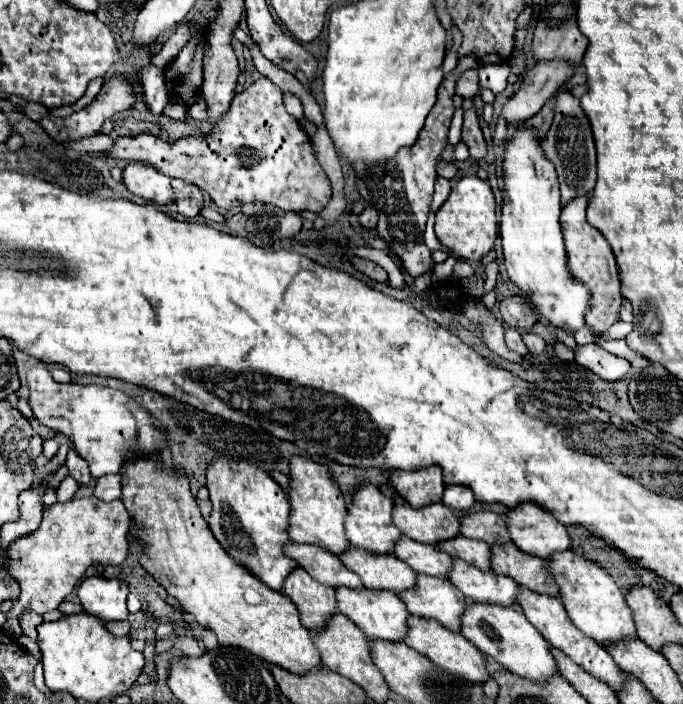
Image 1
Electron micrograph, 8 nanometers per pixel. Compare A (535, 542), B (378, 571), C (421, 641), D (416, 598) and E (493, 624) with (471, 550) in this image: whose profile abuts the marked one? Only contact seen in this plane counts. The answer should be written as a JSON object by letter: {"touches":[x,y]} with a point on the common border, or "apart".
{"A":"apart","B":"apart","C":"apart","D":"apart","E":"apart"}

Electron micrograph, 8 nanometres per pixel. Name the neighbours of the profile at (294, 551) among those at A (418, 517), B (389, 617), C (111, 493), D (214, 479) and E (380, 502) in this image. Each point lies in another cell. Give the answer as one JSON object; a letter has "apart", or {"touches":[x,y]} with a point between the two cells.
{"A":"apart","B":{"touches":[349,587]},"C":"apart","D":{"touches":[288,555]},"E":"apart"}

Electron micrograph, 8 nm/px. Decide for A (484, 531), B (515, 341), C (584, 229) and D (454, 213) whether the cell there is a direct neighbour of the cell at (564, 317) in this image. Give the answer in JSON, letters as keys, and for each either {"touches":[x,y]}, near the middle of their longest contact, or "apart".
{"A":"apart","B":"apart","C":{"touches":[569,271]},"D":{"touches":[497,228]}}

